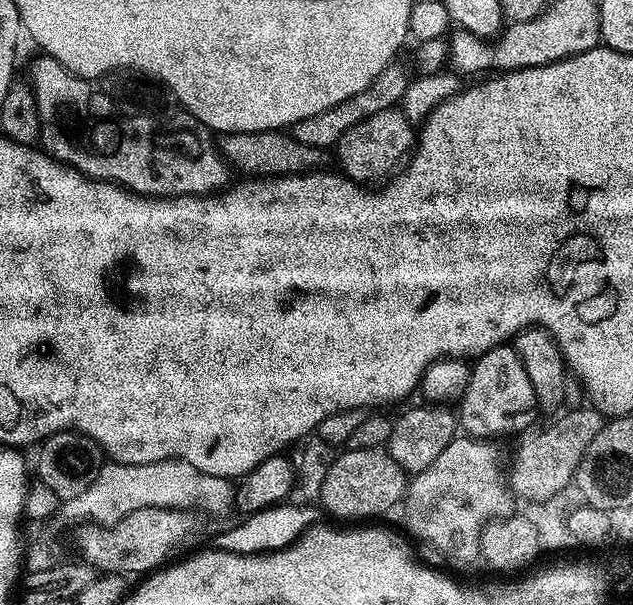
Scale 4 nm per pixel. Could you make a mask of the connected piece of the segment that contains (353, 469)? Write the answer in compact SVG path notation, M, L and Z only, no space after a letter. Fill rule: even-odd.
M347 448L335 456L328 467L321 491L320 505L327 509L334 517L378 517L390 508L397 506L406 496L408 474L392 459L385 448L380 449L352 449Z

